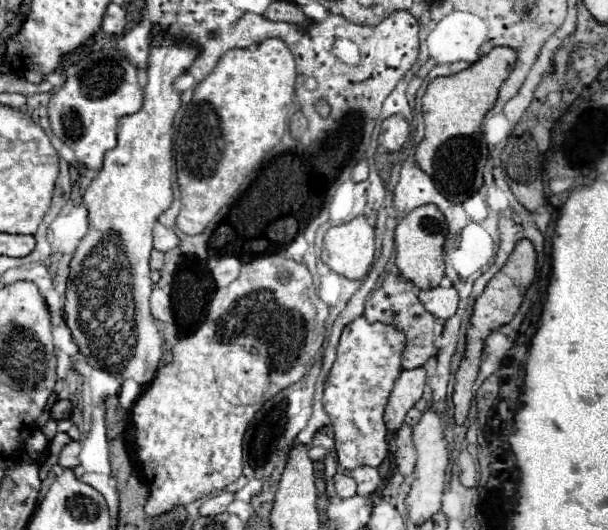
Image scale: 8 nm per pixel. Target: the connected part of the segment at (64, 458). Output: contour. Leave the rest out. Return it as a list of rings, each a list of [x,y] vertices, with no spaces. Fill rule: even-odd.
[[[71,440],[69,444],[65,444],[63,450],[59,452],[59,464],[63,468],[75,468],[75,466],[79,466],[79,450],[81,450],[81,446],[75,440]]]

